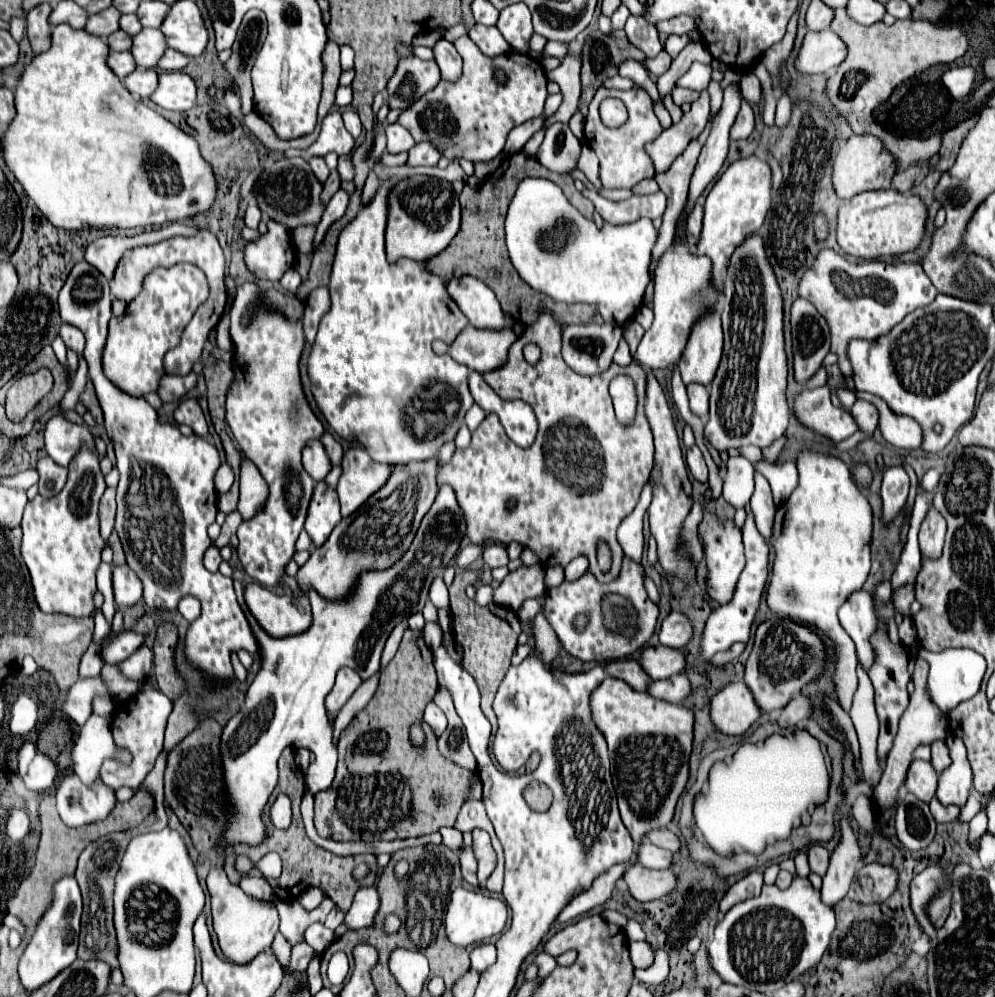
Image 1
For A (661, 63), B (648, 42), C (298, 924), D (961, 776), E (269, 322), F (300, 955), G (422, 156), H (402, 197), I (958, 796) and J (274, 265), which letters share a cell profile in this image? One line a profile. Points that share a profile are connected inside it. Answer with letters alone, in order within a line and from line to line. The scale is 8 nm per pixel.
A
B
C
D I
E
F
G
H
J

